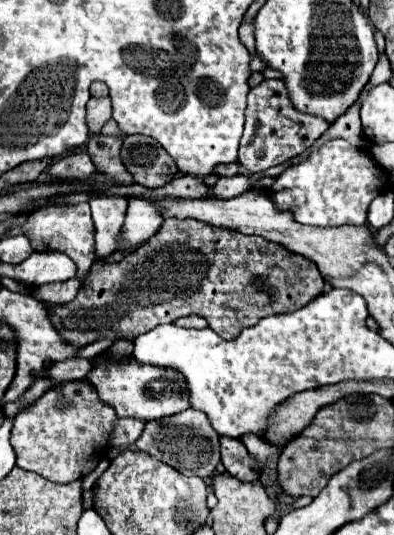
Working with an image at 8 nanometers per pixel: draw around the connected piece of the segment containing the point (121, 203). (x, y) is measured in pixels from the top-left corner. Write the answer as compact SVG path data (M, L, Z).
M96 195L90 199L95 226L95 249L98 258L107 257L118 249L118 233L126 214L124 197Z

